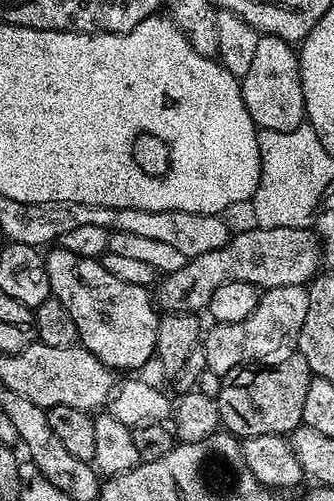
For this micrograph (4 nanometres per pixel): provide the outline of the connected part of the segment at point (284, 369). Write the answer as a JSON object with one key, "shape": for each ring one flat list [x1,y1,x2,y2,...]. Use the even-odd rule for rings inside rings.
{"shape":[[289,352,271,364,229,369,221,377,221,391,215,398,223,429,241,440,267,434,291,435,304,421,302,407,313,376,310,364,299,352]]}

